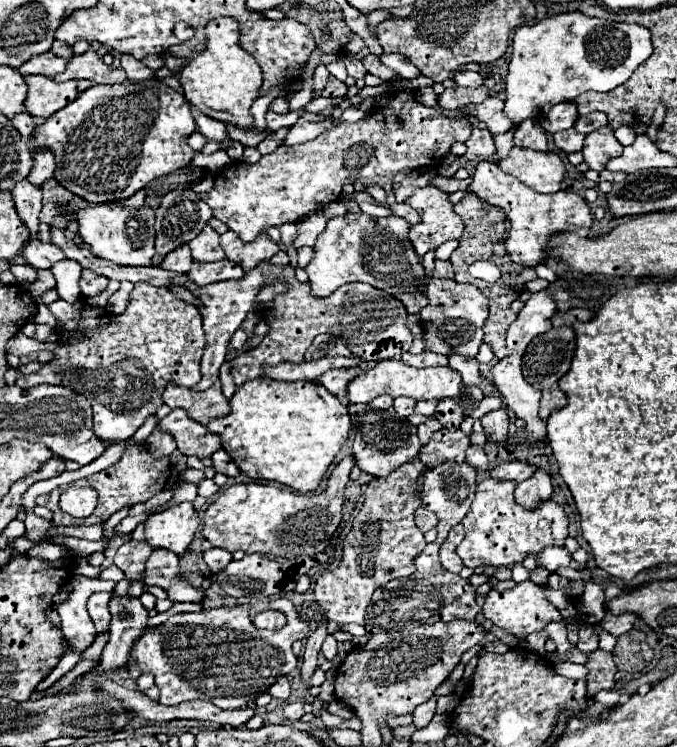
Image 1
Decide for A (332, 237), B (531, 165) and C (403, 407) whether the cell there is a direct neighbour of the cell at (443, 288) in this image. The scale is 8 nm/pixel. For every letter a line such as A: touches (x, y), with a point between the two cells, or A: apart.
A: touches (425, 296)
B: apart
C: apart

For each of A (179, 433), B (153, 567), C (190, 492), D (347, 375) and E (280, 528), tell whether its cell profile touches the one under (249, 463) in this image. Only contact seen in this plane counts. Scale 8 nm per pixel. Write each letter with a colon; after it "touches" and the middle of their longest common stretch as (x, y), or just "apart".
A: touches (215, 434)
B: apart
C: apart
D: touches (324, 386)
E: touches (303, 493)

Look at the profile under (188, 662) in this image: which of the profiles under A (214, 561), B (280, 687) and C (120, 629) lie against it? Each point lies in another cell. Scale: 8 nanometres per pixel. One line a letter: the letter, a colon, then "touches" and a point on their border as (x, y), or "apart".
A: apart
B: touches (275, 681)
C: touches (130, 648)

